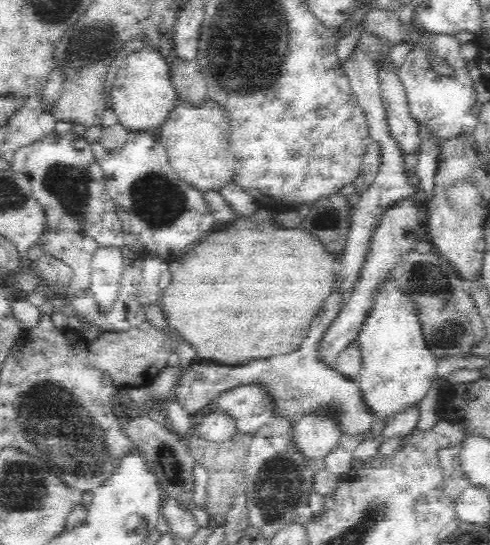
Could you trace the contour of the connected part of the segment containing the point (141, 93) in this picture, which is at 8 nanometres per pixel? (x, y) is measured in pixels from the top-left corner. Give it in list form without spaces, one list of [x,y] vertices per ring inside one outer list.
[[[145,45],[143,49],[130,53],[125,61],[121,61],[109,99],[118,122],[131,133],[161,128],[178,105],[178,95],[171,79],[171,64],[172,60],[153,45]]]

